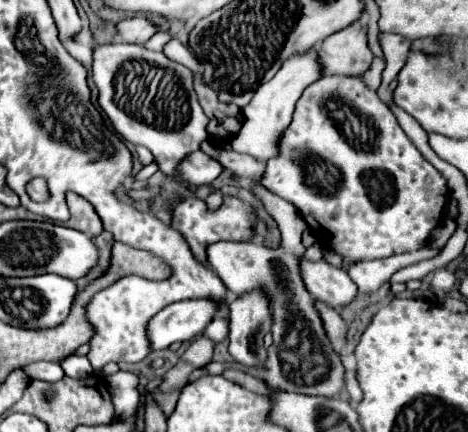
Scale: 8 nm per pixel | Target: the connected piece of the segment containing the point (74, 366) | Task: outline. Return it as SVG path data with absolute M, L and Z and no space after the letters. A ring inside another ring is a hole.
M72 354L72 356L64 358L60 362L60 366L62 366L64 374L70 376L70 378L88 378L92 374L92 366L90 366L90 362L88 362L86 356Z

